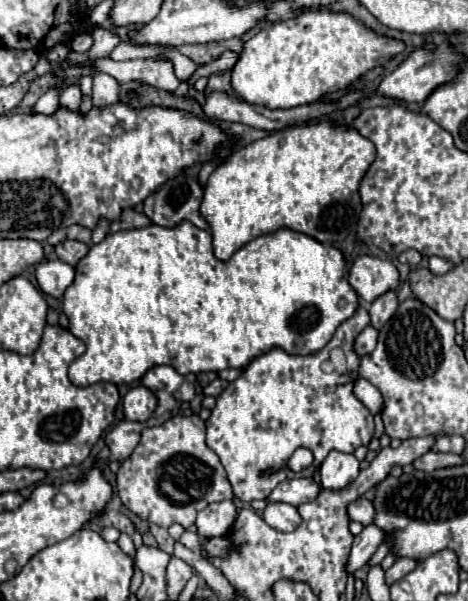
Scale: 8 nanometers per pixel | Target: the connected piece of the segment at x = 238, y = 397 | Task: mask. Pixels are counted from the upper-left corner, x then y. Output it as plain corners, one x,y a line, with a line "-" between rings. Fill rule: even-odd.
358,307
318,353
296,357
282,349
272,349
256,357
242,375
216,397
216,407
206,421
206,445
220,457
234,497
248,503
252,499
266,499
280,481
292,475
286,463
298,447
306,447
314,453
312,467
298,473
298,477
312,477
332,449
354,453
358,447
368,447
374,437
372,413
354,393
334,393
338,385
356,381
360,357
354,351
354,341
368,325
368,311
-
334,347
340,347
346,357
346,371
342,373
334,371
330,361
-
266,471
274,473
264,475

